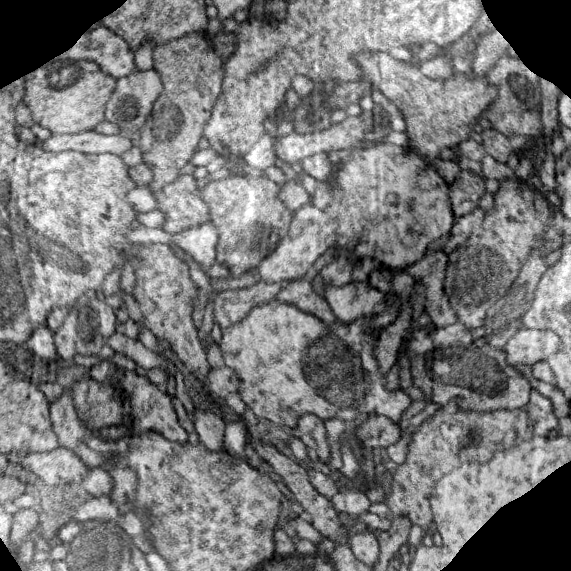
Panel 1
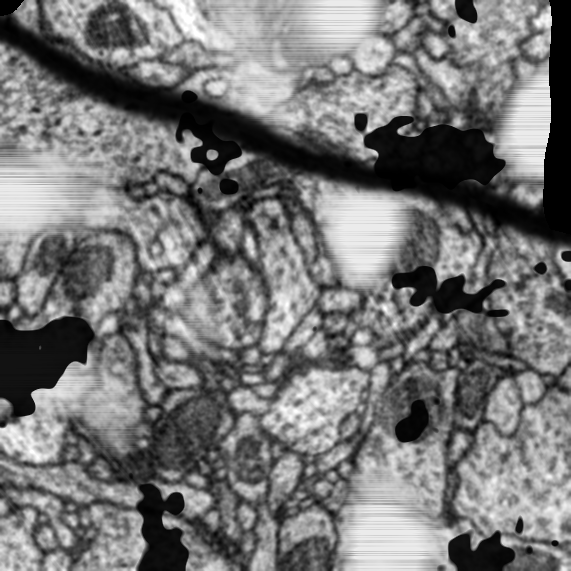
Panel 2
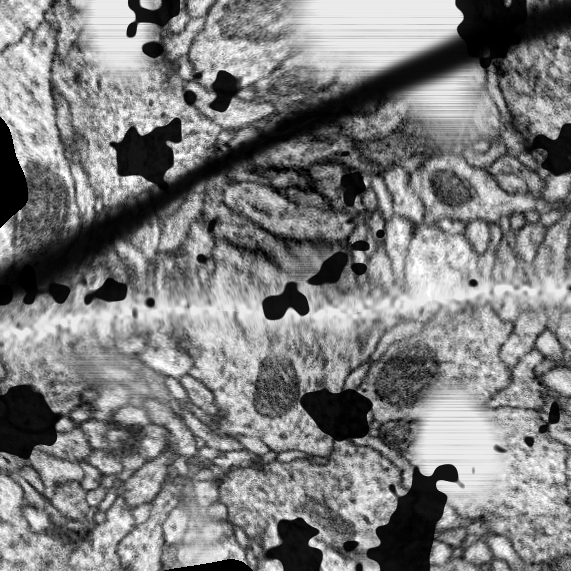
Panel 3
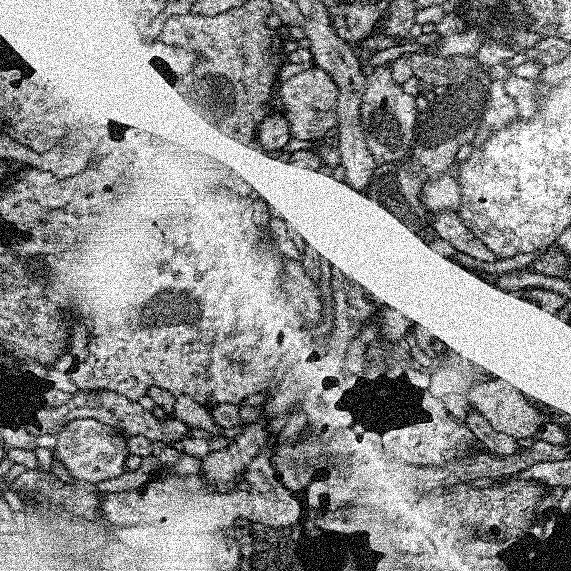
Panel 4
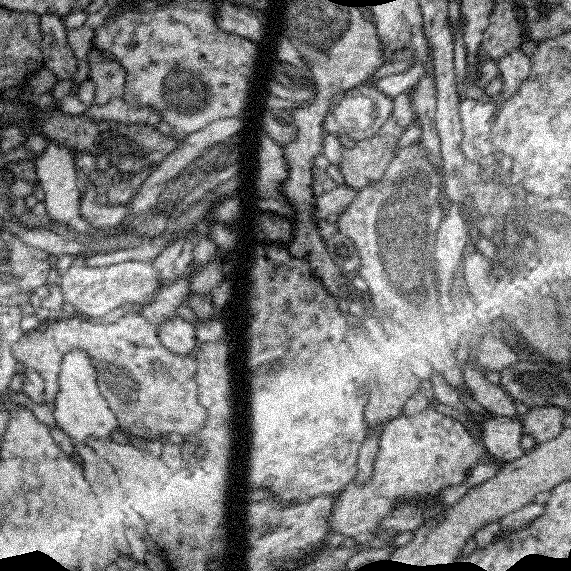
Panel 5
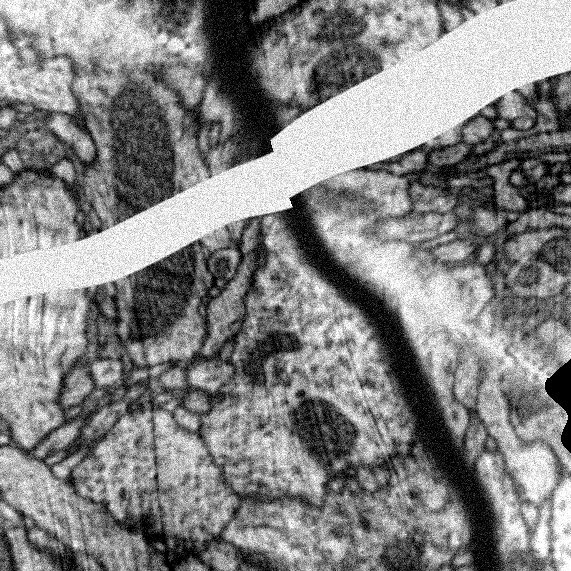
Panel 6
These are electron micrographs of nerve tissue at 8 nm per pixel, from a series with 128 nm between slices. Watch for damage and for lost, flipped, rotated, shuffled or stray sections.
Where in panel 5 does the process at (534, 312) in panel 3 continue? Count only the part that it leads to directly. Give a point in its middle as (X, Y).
(33, 384)

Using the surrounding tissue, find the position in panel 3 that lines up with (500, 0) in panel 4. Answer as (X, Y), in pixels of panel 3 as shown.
(546, 82)

